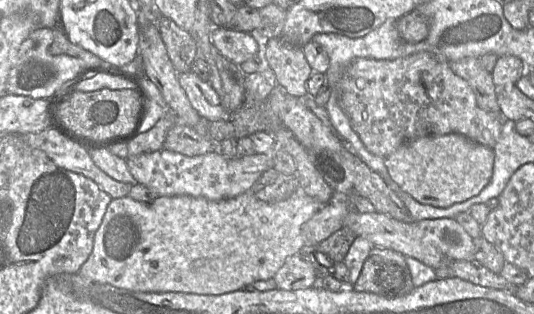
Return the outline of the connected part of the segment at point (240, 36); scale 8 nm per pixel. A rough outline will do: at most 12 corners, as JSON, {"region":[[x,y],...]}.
{"region":[[214,27],[211,40],[238,66],[262,49],[257,35]]}

